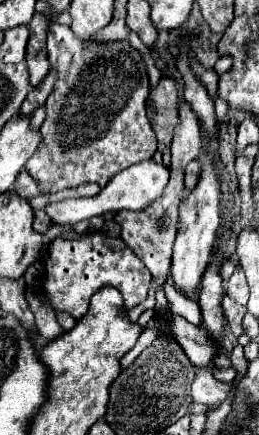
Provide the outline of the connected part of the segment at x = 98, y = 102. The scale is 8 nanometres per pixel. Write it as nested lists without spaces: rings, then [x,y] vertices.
[[[62,24],[48,26],[46,48],[48,60],[60,76],[46,100],[46,120],[40,126],[42,142],[26,164],[28,174],[42,184],[44,194],[90,182],[104,188],[114,174],[152,158],[156,134],[144,110],[150,86],[140,52],[128,40],[86,48]]]

